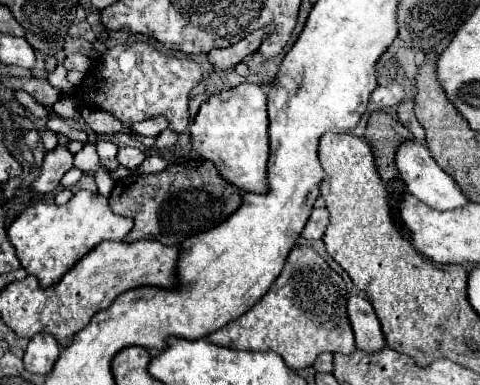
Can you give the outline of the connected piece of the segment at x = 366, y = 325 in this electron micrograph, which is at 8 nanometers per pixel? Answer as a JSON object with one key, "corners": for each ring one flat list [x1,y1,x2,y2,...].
{"corners":[[349,295,347,299,347,315,355,333,357,349,363,351,379,351,385,347,385,337,381,333,379,319,373,311,373,305,361,297]]}

